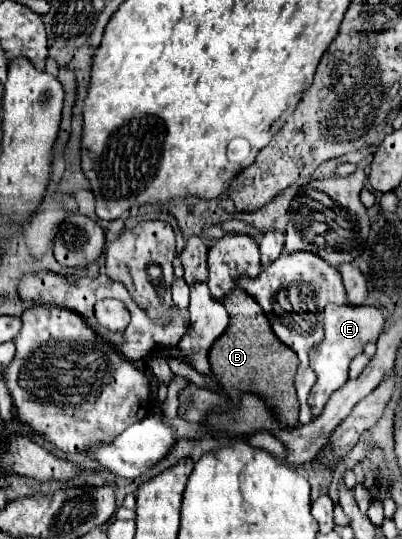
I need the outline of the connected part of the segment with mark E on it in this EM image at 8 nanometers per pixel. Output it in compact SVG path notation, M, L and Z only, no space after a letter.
M329 306L325 310L325 340L311 352L311 368L317 374L317 380L309 392L307 404L311 408L313 420L323 412L331 394L347 382L351 360L363 352L363 346L367 342L377 342L381 330L383 330L383 324L385 324L385 318L383 318L381 310L373 308L373 306L363 306L363 308Z

